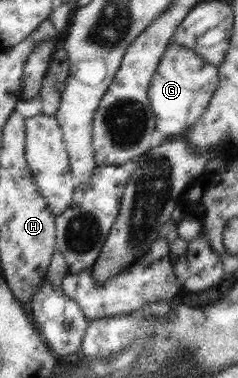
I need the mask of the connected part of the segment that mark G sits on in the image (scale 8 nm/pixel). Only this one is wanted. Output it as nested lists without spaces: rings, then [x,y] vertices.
[[[170,43],[159,61],[156,73],[150,80],[149,102],[157,130],[167,137],[181,137],[195,125],[208,108],[219,84],[218,67],[209,64],[197,54]]]

